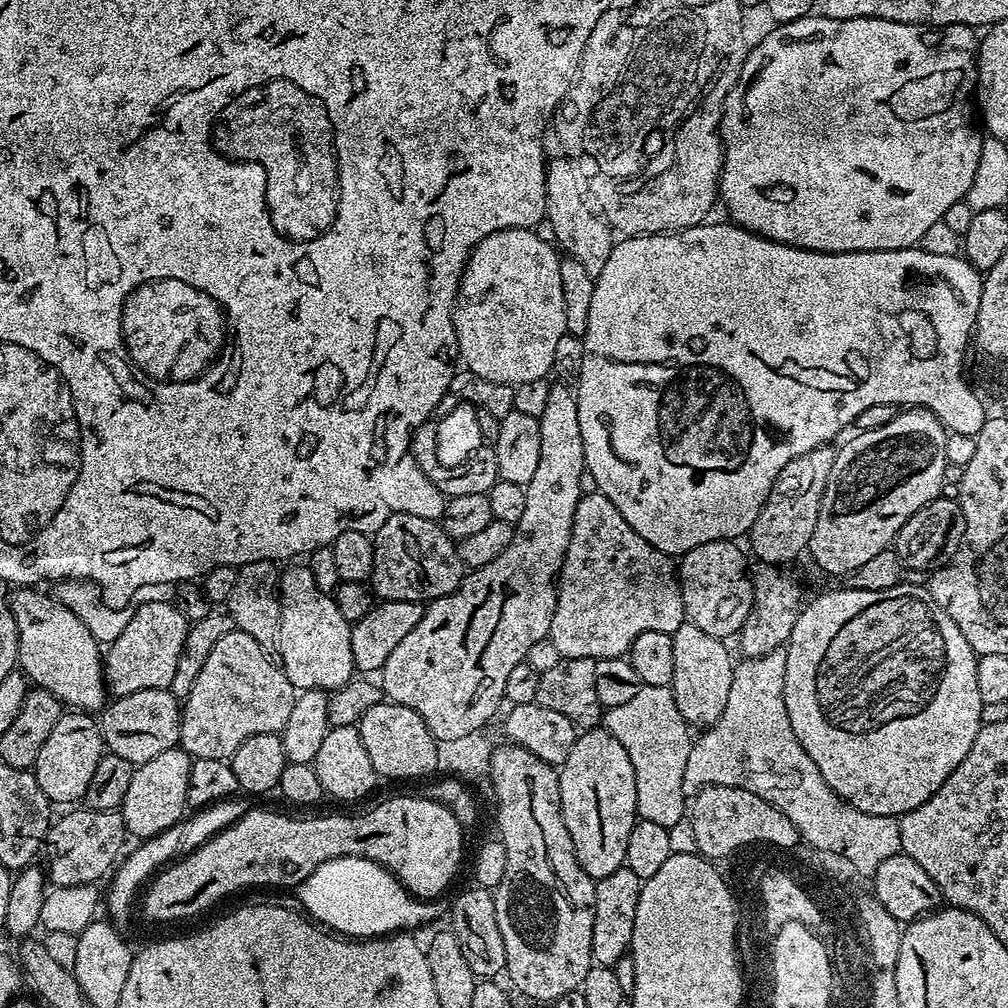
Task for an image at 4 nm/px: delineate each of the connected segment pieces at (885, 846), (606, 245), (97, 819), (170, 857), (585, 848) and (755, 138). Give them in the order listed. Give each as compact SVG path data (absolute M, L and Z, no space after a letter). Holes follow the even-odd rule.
M784 648L770 650L770 654L741 659L733 667L730 695L726 697L726 706L722 714L713 724L699 733L700 741L697 739L689 750L685 774L682 777L685 797L695 796L706 786L730 786L750 790L750 794L758 794L758 798L782 810L782 814L786 814L786 818L794 822L794 826L807 844L818 846L825 854L833 852L836 856L844 856L845 862L853 868L853 873L857 877L871 878L878 870L878 866L886 862L886 858L901 855L900 821L895 816L866 814L850 806L838 794L834 794L830 786L826 786L826 778L818 774L818 766L814 766L810 754L802 750L802 742L798 742L794 726L790 726L790 714L786 714L784 697L785 678Z
M561 154L556 161L548 164L546 174L546 217L554 224L555 243L571 259L582 262L590 273L597 273L606 266L606 258L610 258L610 250L614 243L614 232L605 224L603 215L598 211L597 205L590 202L587 191L581 192L578 176L567 160L567 155ZM589 200L589 204L588 204ZM568 251L568 252L566 252Z
M76 806L65 812L68 813L61 820L56 818L51 821L48 835L42 845L43 855L48 855L47 879L55 887L96 884L105 875L104 880L120 860L118 849L126 835L124 819L119 811L94 810L87 806Z
M244 796L229 797L226 800L219 800L217 803L209 804L207 807L197 809L174 826L168 827L156 836L147 837L141 841L137 848L124 858L115 869L109 879L108 890L104 892L104 910L106 906L107 919L116 932L120 935L127 935L132 926L132 914L130 912L134 900L138 898L138 891L156 874L161 868L167 867L179 859L188 856L198 846L204 845L211 837L217 835L221 830L229 828L238 818L242 818L252 807L251 801Z
M601 726L581 731L574 742L574 750L570 750L570 758L559 765L560 773L560 809L566 822L566 830L570 834L570 842L574 842L574 854L578 858L578 866L590 874L592 880L606 878L606 874L614 874L614 870L625 867L626 842L630 842L630 830L638 819L636 810L635 772L631 765L630 755L626 749Z
M809 14L798 18L789 24L776 24L773 31L766 37L759 38L749 47L748 56L740 71L740 77L736 85L730 90L730 94L724 99L724 113L720 119L720 139L724 146L724 165L720 168L720 182L718 196L722 201L722 208L728 211L727 219L739 228L745 228L751 232L757 232L768 240L779 244L789 244L795 248L805 248L815 252L881 252L882 250L902 250L914 248L919 245L922 234L926 229L934 226L934 222L943 220L946 210L954 206L954 202L964 200L970 190L970 182L974 182L974 174L978 171L978 158L982 155L982 142L984 136L981 129L972 121L974 116L974 93L976 91L976 65L978 63L978 36L965 24L954 26L942 26L930 28L926 24L903 24L902 22L890 22L878 18L850 18L849 20L832 20L828 16Z

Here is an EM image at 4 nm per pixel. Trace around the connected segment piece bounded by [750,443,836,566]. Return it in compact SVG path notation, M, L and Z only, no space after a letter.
M831 443L823 444L820 448L814 450L806 450L806 454L798 454L798 458L790 458L790 462L786 462L786 466L782 466L782 470L778 474L778 478L774 482L774 486L770 490L770 494L766 498L766 502L762 506L762 510L758 514L758 518L753 522L750 529L752 535L752 552L755 558L761 564L774 564L777 566L791 565L791 560L796 560L800 555L809 551L812 539L814 538L814 526L818 526L818 510L822 506L822 494L826 490L826 482L830 482L830 470L834 470L834 458L836 457L836 448Z

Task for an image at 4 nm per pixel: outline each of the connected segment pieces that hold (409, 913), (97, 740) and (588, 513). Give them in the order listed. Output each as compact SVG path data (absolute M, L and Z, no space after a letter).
M343 856L324 862L308 878L298 885L297 892L304 906L303 911L323 927L348 938L378 938L382 935L407 930L416 930L428 922L434 921L449 911L447 899L437 898L431 901L417 899L416 896L402 887L390 873L372 860L360 859L357 856Z
M79 710L61 715L58 726L54 726L50 738L46 738L42 745L42 750L38 750L38 758L34 765L36 781L38 786L42 786L42 794L46 794L46 798L53 805L72 806L83 801L86 786L90 786L90 778L104 755L104 739L95 715Z
M600 492L581 495L578 510L574 510L574 526L570 530L570 546L566 546L566 554L560 567L560 575L556 585L554 618L550 622L550 630L547 635L547 639L552 640L554 646L558 646L560 657L566 660L570 658L590 658L595 661L618 660L627 657L630 646L634 642L634 638L638 638L638 634L646 634L646 630L673 633L678 630L678 626L682 626L684 623L686 623L684 603L680 593L678 568L673 557L669 553L658 550L650 542L646 542L646 538L642 538L642 534L638 534L634 530L634 526L630 526L630 522L626 522L626 518L622 518L622 514L618 514L618 506L614 506L614 502L610 502L610 498L606 498Z

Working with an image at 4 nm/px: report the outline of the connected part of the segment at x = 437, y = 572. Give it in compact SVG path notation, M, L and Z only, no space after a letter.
M394 514L374 533L374 570L370 587L381 601L431 602L450 594L465 578L466 569L460 560L457 541L444 533L437 521L418 518L418 514Z

